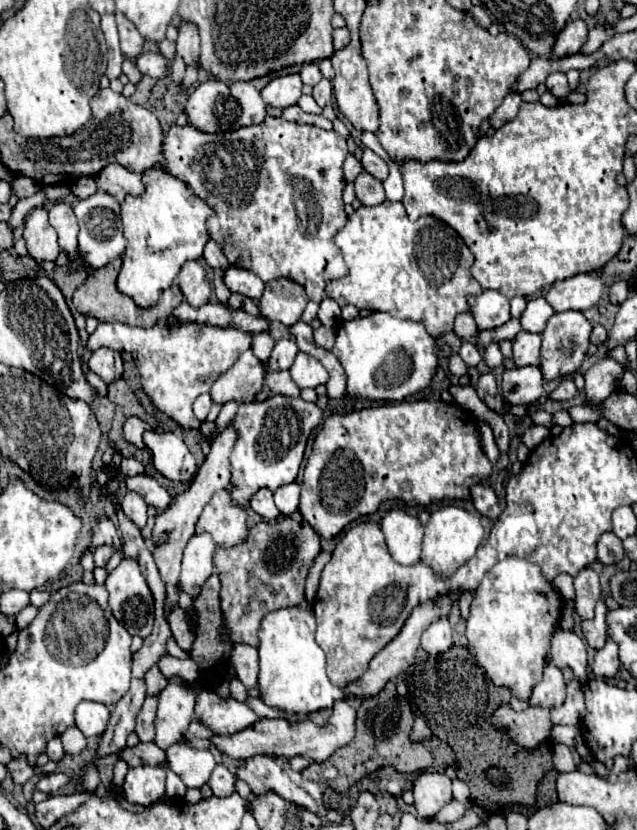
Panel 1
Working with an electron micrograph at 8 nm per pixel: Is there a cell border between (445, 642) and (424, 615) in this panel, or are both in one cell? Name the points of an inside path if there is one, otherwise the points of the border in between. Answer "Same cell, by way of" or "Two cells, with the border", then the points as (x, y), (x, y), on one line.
Two cells, with the border (420, 652), (419, 645), (424, 630), (426, 630), (428, 626), (431, 626), (432, 622), (436, 622), (436, 620), (439, 620), (440, 618), (448, 617)

